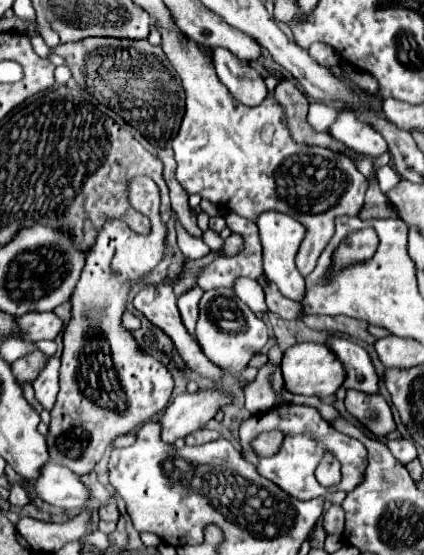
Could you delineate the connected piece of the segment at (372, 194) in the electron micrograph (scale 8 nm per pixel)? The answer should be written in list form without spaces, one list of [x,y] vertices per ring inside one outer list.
[[[370,182],[370,188],[366,192],[366,202],[364,202],[362,210],[358,212],[358,216],[362,220],[370,220],[370,218],[390,218],[392,216],[392,212],[388,210],[386,196],[378,188],[378,182]]]

